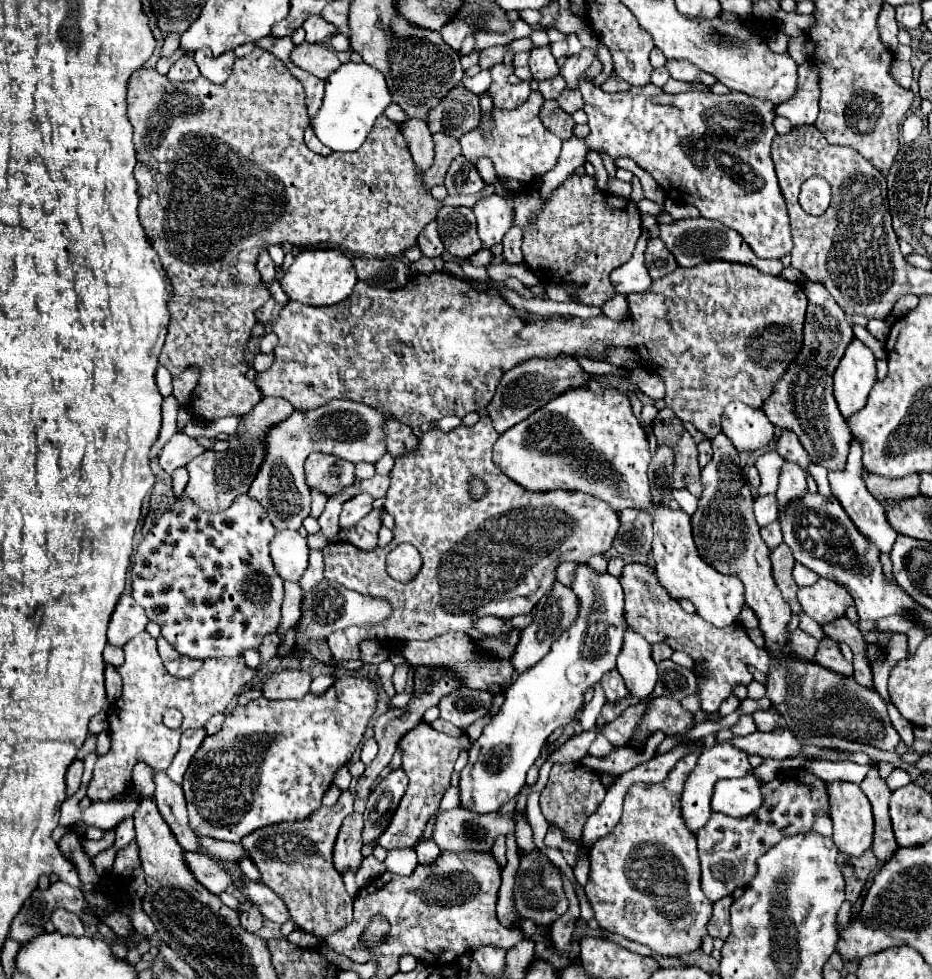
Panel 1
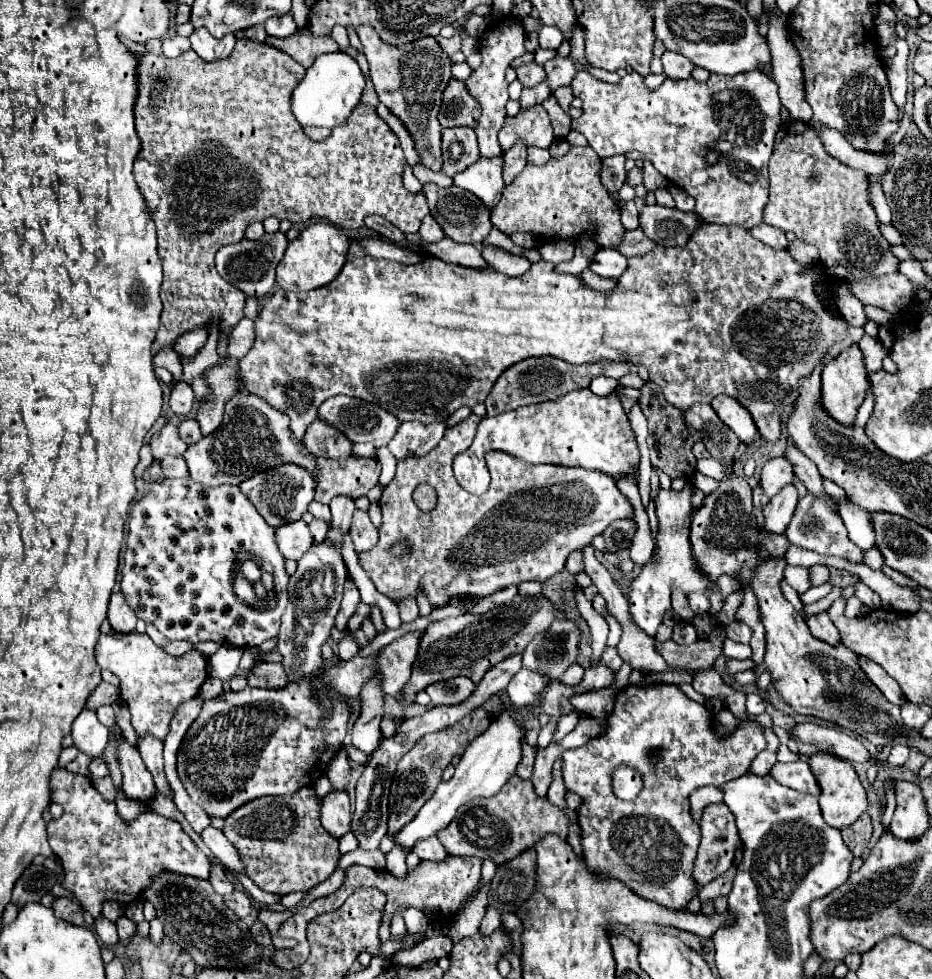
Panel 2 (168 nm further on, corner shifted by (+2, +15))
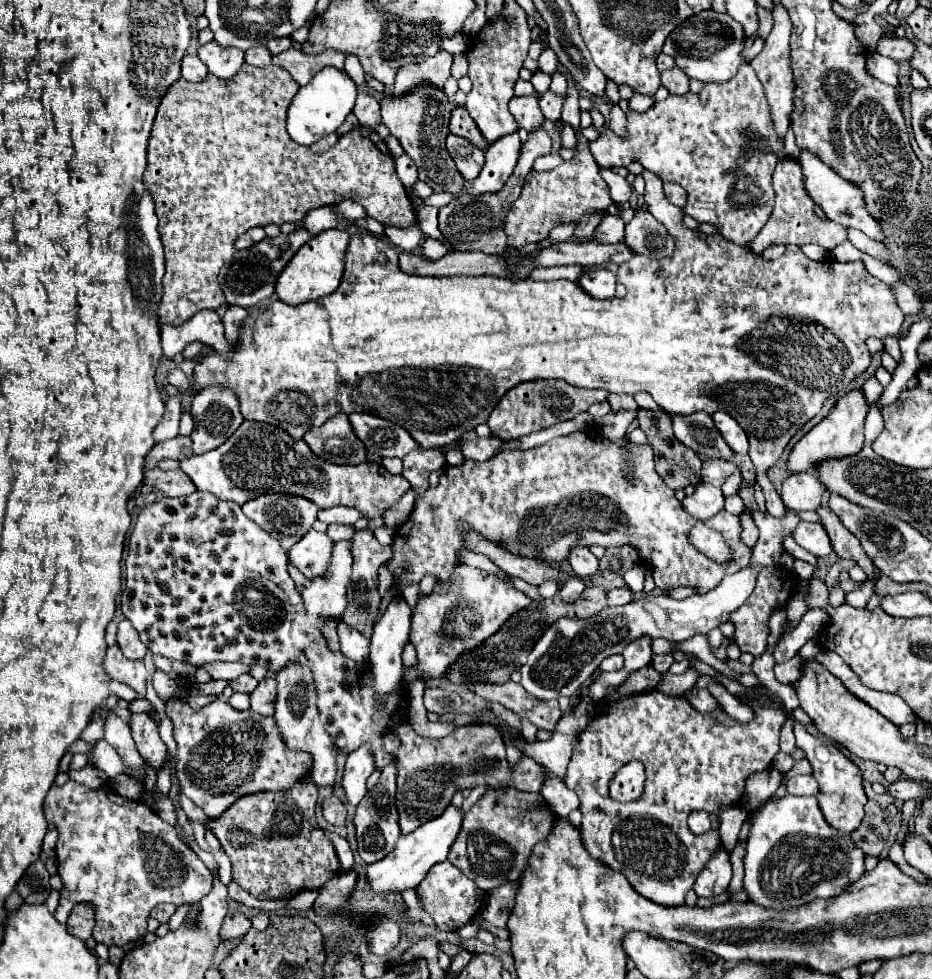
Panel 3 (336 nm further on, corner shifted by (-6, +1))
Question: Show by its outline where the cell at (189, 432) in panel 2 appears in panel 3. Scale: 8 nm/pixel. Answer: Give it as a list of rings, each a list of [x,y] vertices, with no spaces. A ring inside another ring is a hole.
[[[175,436],[175,438],[171,438],[171,440],[167,440],[167,442],[155,444],[155,446],[149,450],[149,454],[147,454],[147,458],[145,458],[145,464],[143,464],[143,470],[155,468],[157,462],[163,460],[163,458],[183,460],[183,458],[187,458],[187,456],[191,456],[191,440],[189,440],[187,436]]]

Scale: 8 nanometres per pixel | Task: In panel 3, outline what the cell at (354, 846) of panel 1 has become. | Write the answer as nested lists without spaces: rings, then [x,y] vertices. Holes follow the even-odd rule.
[[[329,796],[321,802],[323,806],[323,818],[329,822],[329,824],[335,824],[335,826],[345,826],[345,806],[341,804],[341,800],[337,796]]]

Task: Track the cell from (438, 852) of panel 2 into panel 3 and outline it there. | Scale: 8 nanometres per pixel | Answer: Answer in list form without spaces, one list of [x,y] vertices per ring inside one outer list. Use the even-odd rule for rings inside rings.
[[[449,860],[439,862],[439,866],[433,866],[427,872],[427,878],[423,878],[423,882],[415,888],[415,892],[417,892],[417,898],[425,906],[425,912],[435,920],[437,928],[441,928],[441,930],[459,930],[467,922],[471,922],[471,918],[475,918],[479,914],[483,896],[485,896],[485,892],[481,888],[477,888],[475,882],[471,882]]]

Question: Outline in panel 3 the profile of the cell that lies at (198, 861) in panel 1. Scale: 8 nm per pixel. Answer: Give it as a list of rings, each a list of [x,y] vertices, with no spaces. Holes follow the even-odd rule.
[[[73,780],[63,786],[51,786],[43,812],[59,832],[55,850],[63,890],[53,916],[65,924],[75,904],[91,902],[97,918],[93,938],[105,946],[123,948],[125,944],[141,942],[147,934],[149,912],[157,904],[197,904],[211,892],[211,872],[177,838],[175,828],[163,822],[145,802],[121,798],[109,784],[99,790]]]

